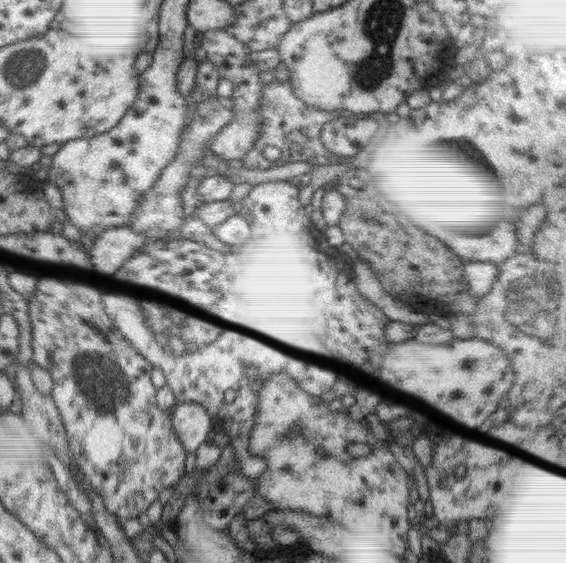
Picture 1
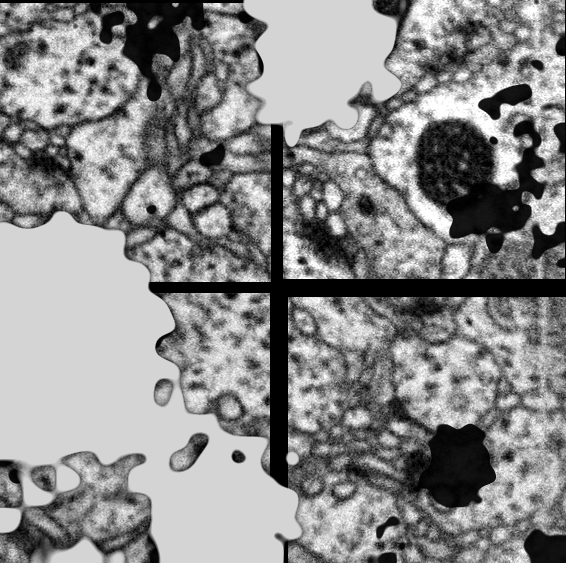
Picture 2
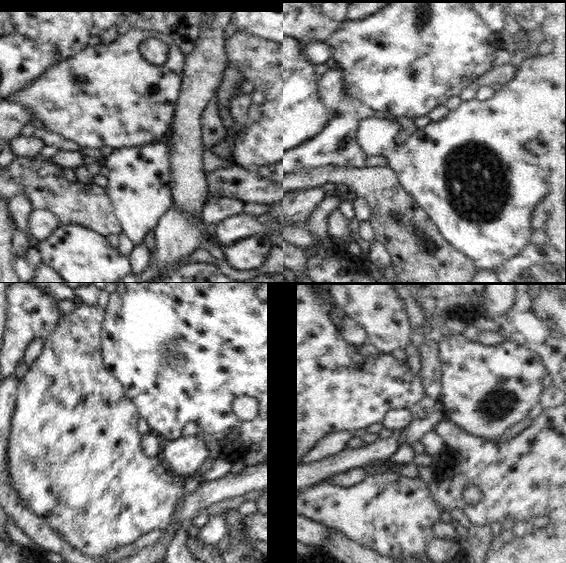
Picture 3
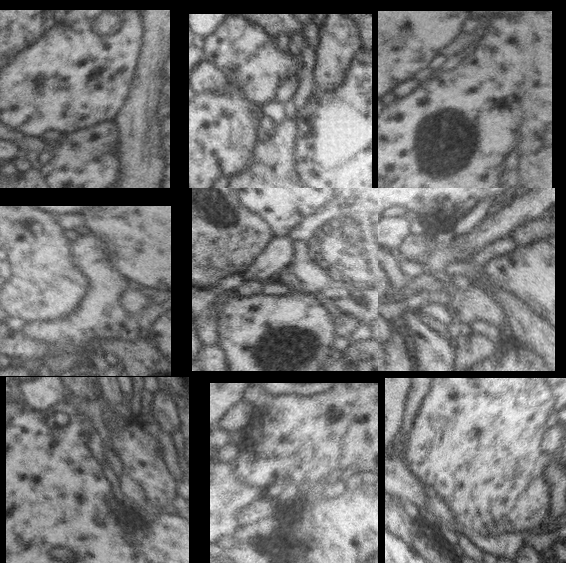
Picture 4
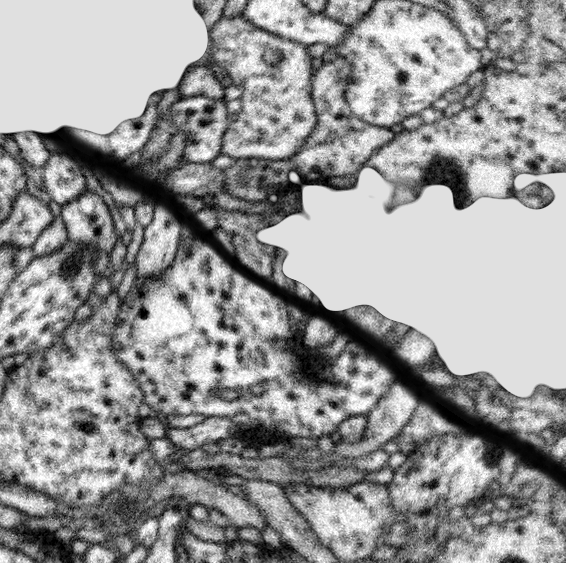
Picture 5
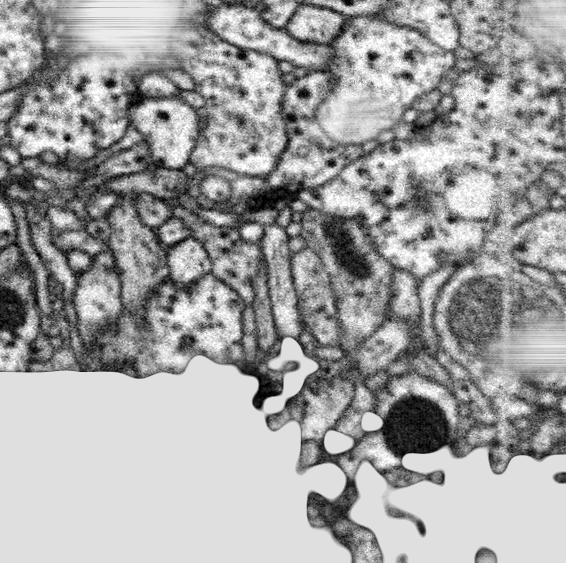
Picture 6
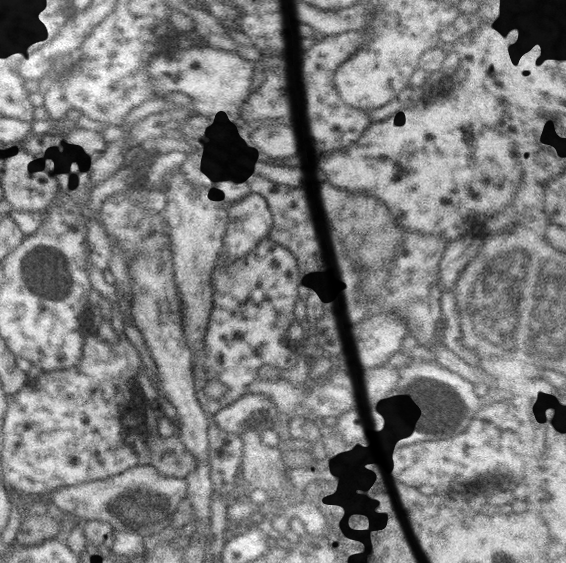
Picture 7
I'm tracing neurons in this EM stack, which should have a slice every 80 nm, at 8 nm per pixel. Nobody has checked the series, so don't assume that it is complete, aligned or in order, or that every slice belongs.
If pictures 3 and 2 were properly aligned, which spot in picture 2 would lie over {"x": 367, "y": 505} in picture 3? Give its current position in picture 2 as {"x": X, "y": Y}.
{"x": 328, "y": 516}

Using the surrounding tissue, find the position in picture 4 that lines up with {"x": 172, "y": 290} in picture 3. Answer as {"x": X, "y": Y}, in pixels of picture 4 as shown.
{"x": 363, "y": 90}

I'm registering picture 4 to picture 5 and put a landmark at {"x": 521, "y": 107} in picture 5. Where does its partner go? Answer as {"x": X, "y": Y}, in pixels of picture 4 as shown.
{"x": 521, "y": 49}

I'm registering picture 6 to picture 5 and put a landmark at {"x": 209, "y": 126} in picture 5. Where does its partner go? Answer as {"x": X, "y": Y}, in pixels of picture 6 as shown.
{"x": 177, "y": 131}

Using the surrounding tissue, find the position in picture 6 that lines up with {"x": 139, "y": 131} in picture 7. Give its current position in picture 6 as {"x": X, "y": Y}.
{"x": 99, "y": 174}

